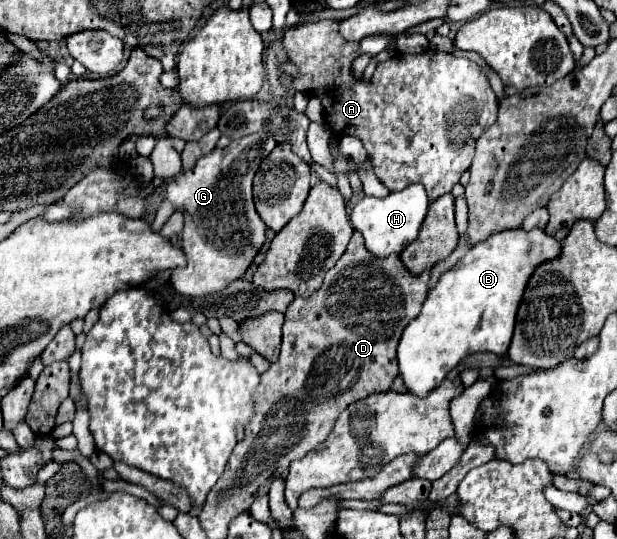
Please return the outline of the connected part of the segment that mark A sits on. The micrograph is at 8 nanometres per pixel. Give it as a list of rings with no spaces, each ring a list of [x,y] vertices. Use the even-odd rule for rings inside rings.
[[[334,19],[302,23],[286,29],[284,45],[290,53],[290,61],[296,63],[302,73],[302,77],[294,81],[294,89],[316,95],[324,101],[326,123],[336,135],[356,135],[364,143],[378,179],[390,191],[400,191],[412,183],[420,183],[426,187],[430,201],[450,193],[454,183],[458,183],[460,175],[472,163],[476,139],[496,121],[498,99],[486,73],[470,59],[458,59],[436,49],[426,49],[414,55],[394,53],[390,59],[380,61],[370,83],[364,83],[362,79],[356,79],[352,71],[352,59],[358,45],[350,45],[340,37],[338,21]]]

